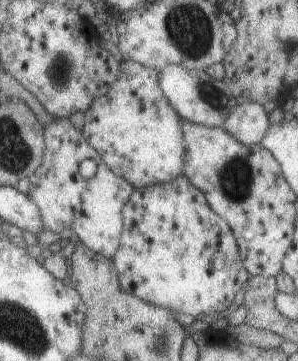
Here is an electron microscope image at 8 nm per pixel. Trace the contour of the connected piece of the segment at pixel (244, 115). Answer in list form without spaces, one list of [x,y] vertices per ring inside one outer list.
[[[245,103],[233,112],[233,116],[224,127],[245,144],[251,146],[263,144],[273,128],[270,115],[264,104]]]

